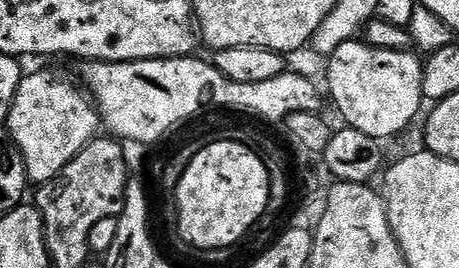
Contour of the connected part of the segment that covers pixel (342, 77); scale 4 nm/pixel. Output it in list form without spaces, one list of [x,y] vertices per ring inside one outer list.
[[[357,39],[344,42],[328,57],[330,64],[326,68],[326,84],[330,87],[330,96],[338,107],[349,127],[386,142],[389,136],[402,132],[423,111],[421,59],[413,56],[413,51],[374,48],[367,42]]]

